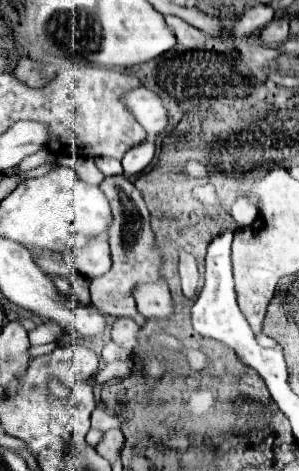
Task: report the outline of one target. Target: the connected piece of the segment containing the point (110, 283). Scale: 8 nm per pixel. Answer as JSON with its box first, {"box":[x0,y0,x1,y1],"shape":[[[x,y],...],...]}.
{"box":[91,176,163,326],"shape":[[[109,176],[99,186],[105,194],[105,198],[111,204],[113,222],[107,228],[109,246],[111,246],[111,260],[113,266],[109,272],[101,276],[101,280],[93,280],[91,284],[91,304],[109,316],[131,316],[139,326],[145,324],[143,316],[137,316],[135,312],[135,300],[131,296],[131,288],[139,282],[157,282],[159,278],[159,266],[163,262],[161,250],[155,246],[155,236],[151,232],[151,215],[146,208],[141,193],[131,180],[125,176]]]}

